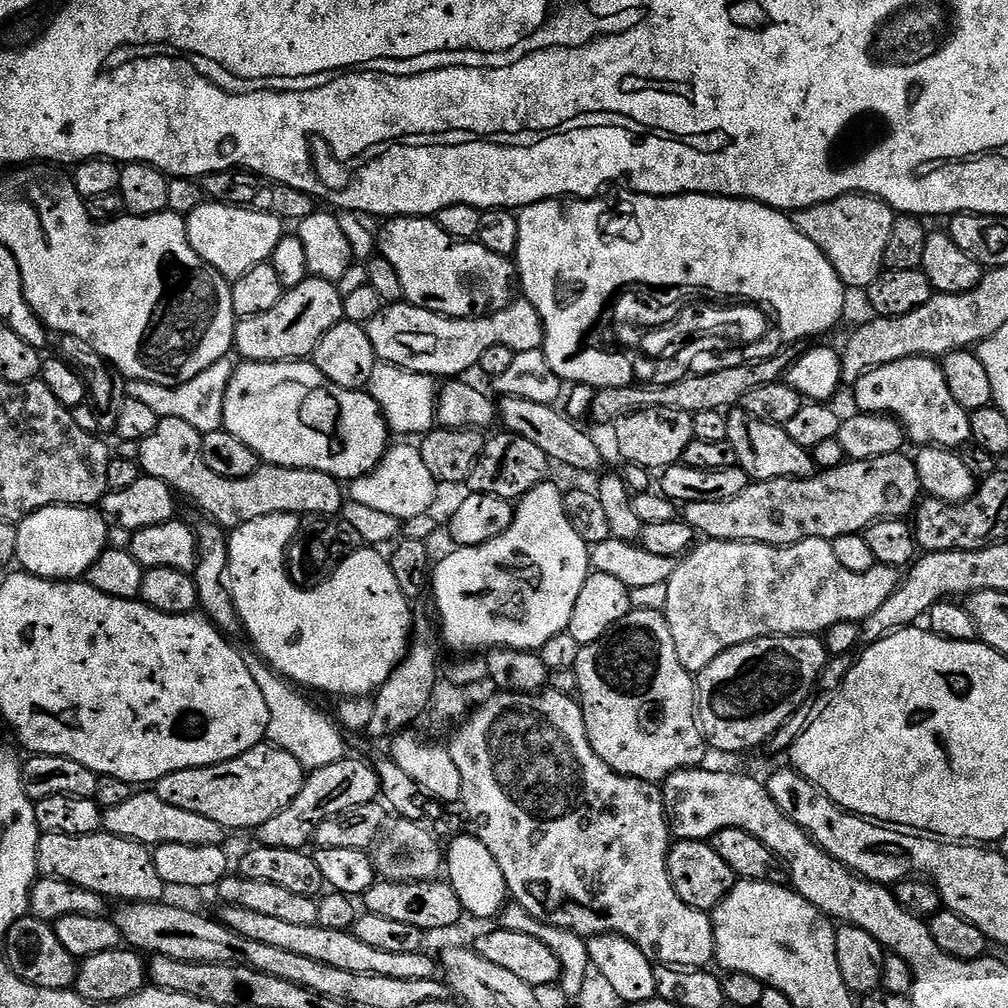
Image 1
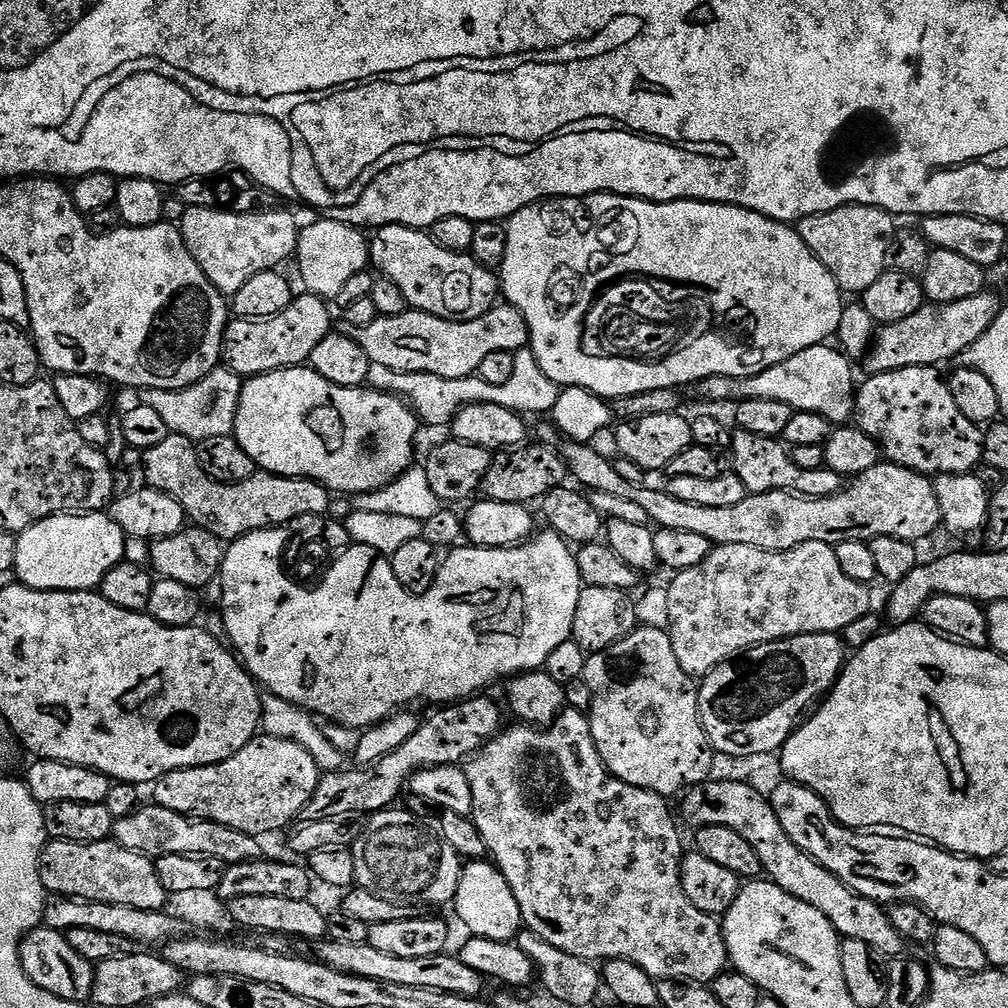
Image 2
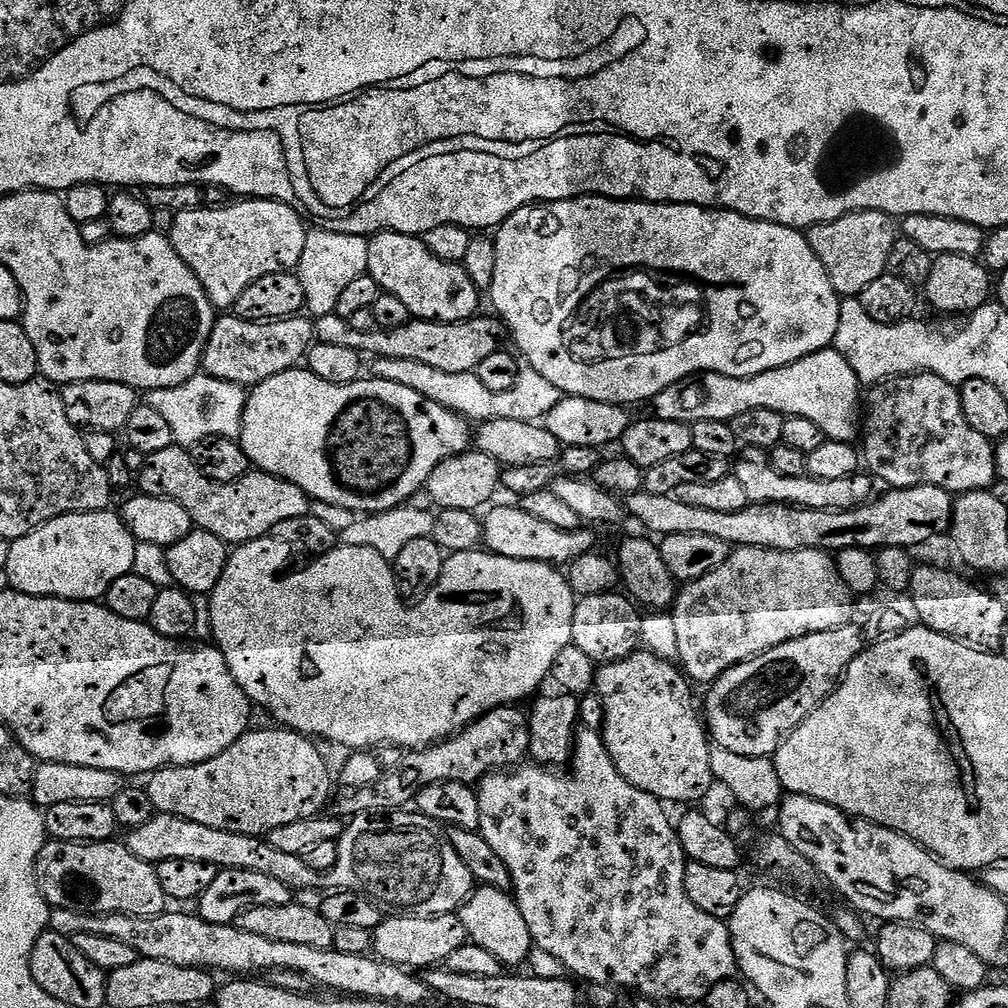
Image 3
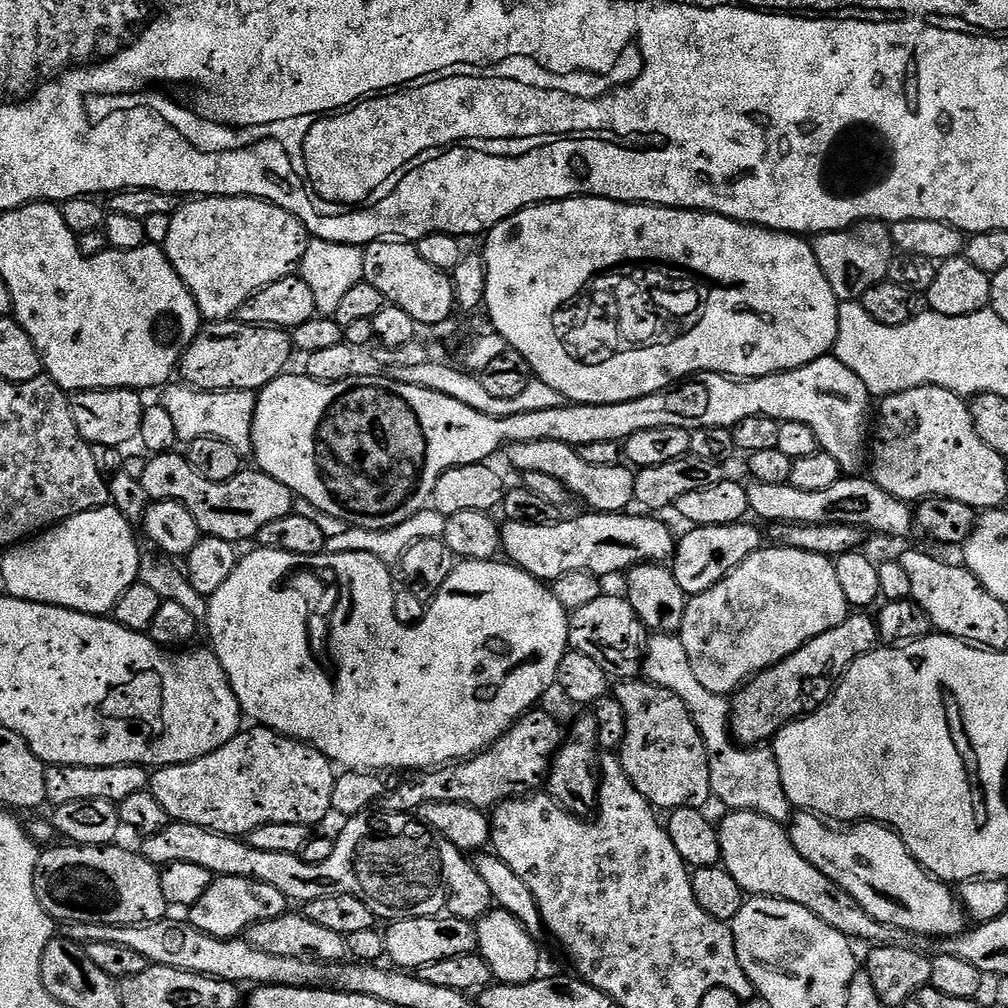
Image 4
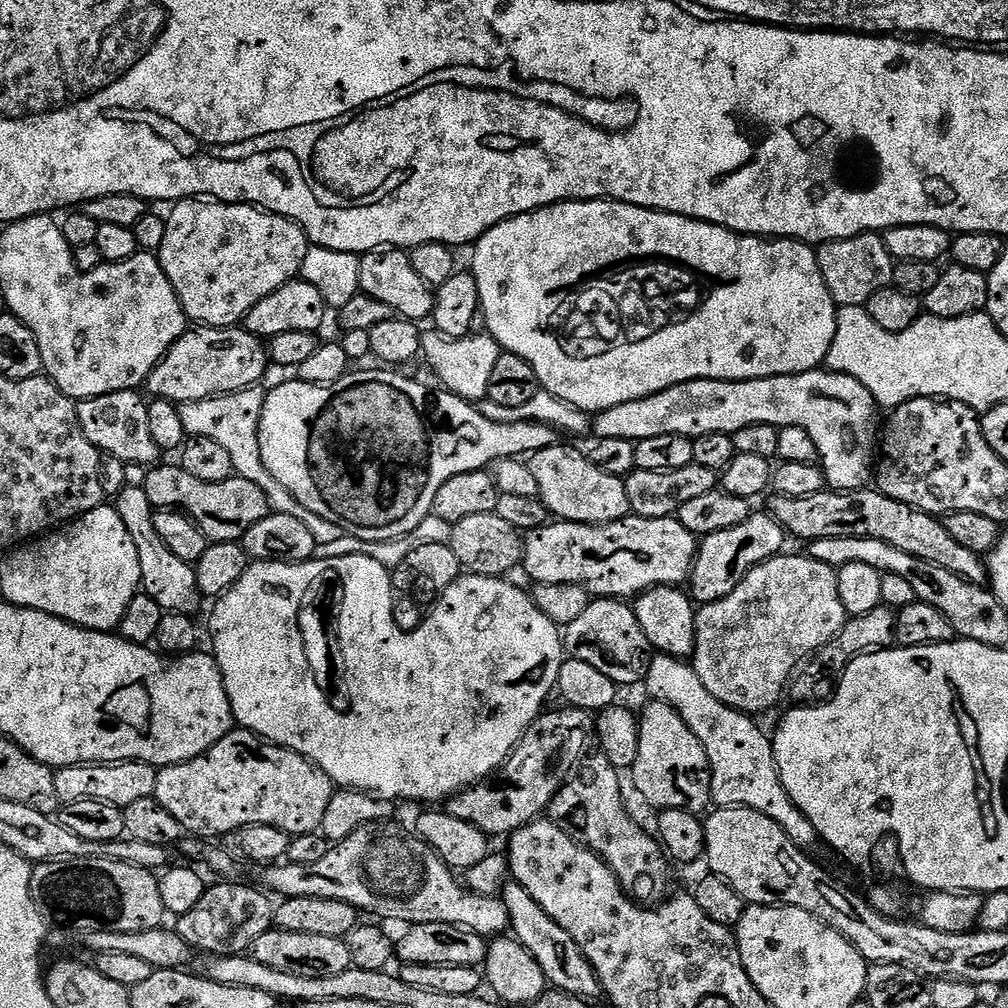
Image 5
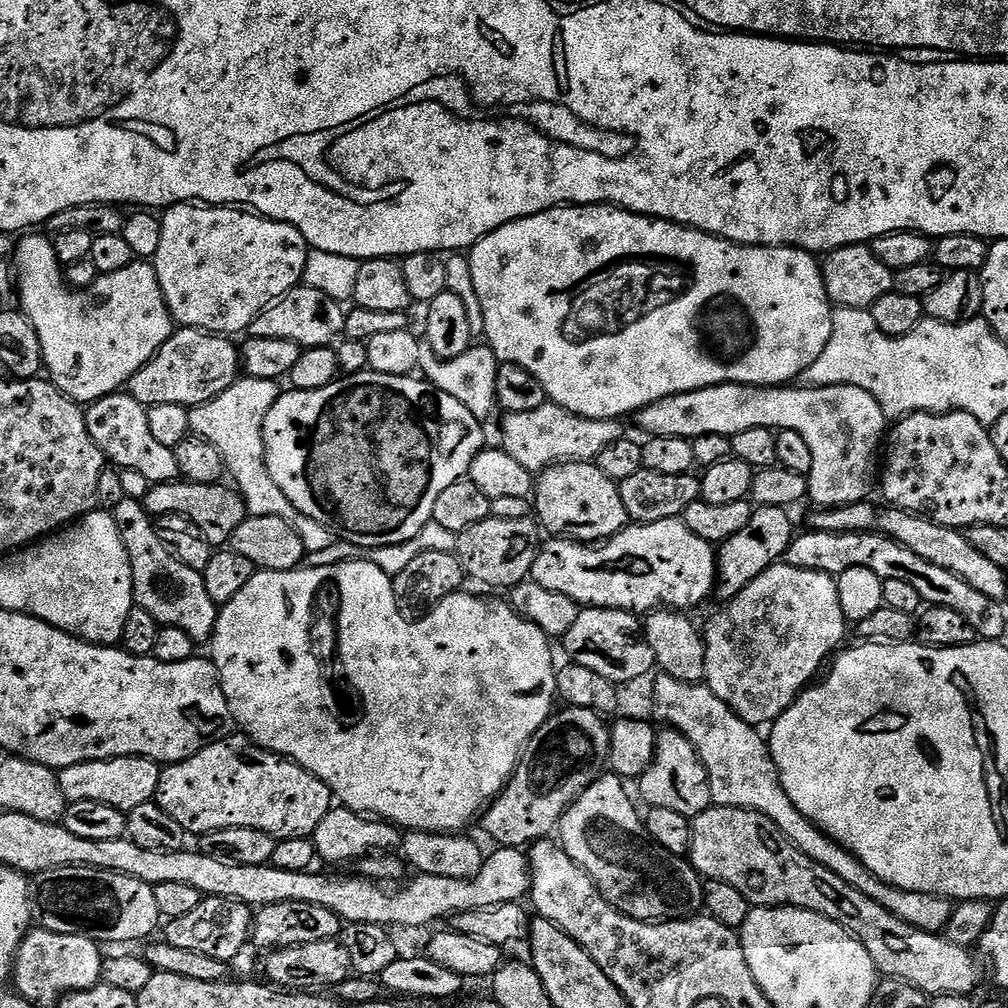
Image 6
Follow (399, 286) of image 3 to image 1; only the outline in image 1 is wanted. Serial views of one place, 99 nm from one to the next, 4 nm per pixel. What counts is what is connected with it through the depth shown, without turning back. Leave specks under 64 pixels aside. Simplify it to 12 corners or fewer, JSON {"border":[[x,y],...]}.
{"border":[[397,216],[378,252],[407,303],[472,320],[517,295],[509,257]]}

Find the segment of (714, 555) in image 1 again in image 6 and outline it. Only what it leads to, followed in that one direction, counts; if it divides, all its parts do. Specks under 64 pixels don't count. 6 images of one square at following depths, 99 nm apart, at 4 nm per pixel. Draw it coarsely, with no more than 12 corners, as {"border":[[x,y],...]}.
{"border":[[771,564],[702,628],[704,680],[775,722],[845,643],[836,577]]}

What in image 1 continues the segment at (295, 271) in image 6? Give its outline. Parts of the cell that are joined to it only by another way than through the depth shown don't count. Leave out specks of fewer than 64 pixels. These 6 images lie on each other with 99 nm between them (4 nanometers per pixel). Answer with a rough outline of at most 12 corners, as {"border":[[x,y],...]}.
{"border":[[205,202],[188,213],[194,254],[231,282],[271,261],[286,224]]}

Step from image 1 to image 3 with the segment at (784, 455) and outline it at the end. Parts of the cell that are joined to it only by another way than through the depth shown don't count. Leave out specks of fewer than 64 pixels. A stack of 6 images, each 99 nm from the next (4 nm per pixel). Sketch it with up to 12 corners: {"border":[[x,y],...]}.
{"border":[[745,447],[734,475],[754,504],[845,512],[874,496],[871,475],[787,476]]}

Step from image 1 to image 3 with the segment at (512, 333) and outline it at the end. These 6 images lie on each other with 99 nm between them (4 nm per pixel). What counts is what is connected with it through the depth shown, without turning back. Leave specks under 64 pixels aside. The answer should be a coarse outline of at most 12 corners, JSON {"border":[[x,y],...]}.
{"border":[[328,310],[321,344],[433,372],[475,372],[501,347],[501,321],[413,319],[363,332]]}

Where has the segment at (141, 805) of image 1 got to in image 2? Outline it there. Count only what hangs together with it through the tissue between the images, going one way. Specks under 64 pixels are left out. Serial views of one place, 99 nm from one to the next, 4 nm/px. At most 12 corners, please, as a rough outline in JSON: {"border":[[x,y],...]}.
{"border":[[154,802],[115,820],[111,839],[149,858],[259,860],[242,830]]}

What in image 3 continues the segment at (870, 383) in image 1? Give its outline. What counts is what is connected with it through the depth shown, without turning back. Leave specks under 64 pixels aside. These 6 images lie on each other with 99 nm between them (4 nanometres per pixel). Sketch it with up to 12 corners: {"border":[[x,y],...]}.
{"border":[[933,372],[867,393],[862,460],[888,488],[982,492],[993,441]]}

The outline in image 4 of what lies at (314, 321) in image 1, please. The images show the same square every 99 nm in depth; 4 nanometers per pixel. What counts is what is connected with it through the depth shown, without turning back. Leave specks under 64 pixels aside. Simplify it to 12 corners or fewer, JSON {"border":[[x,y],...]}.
{"border":[[201,327],[178,376],[203,392],[256,392],[294,357],[283,328]]}

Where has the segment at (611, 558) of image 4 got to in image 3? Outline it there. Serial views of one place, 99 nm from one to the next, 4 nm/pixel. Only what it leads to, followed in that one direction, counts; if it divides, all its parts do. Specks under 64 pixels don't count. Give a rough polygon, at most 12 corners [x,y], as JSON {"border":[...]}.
{"border":[[518,506],[483,513],[482,544],[502,558],[564,566],[597,547]]}

